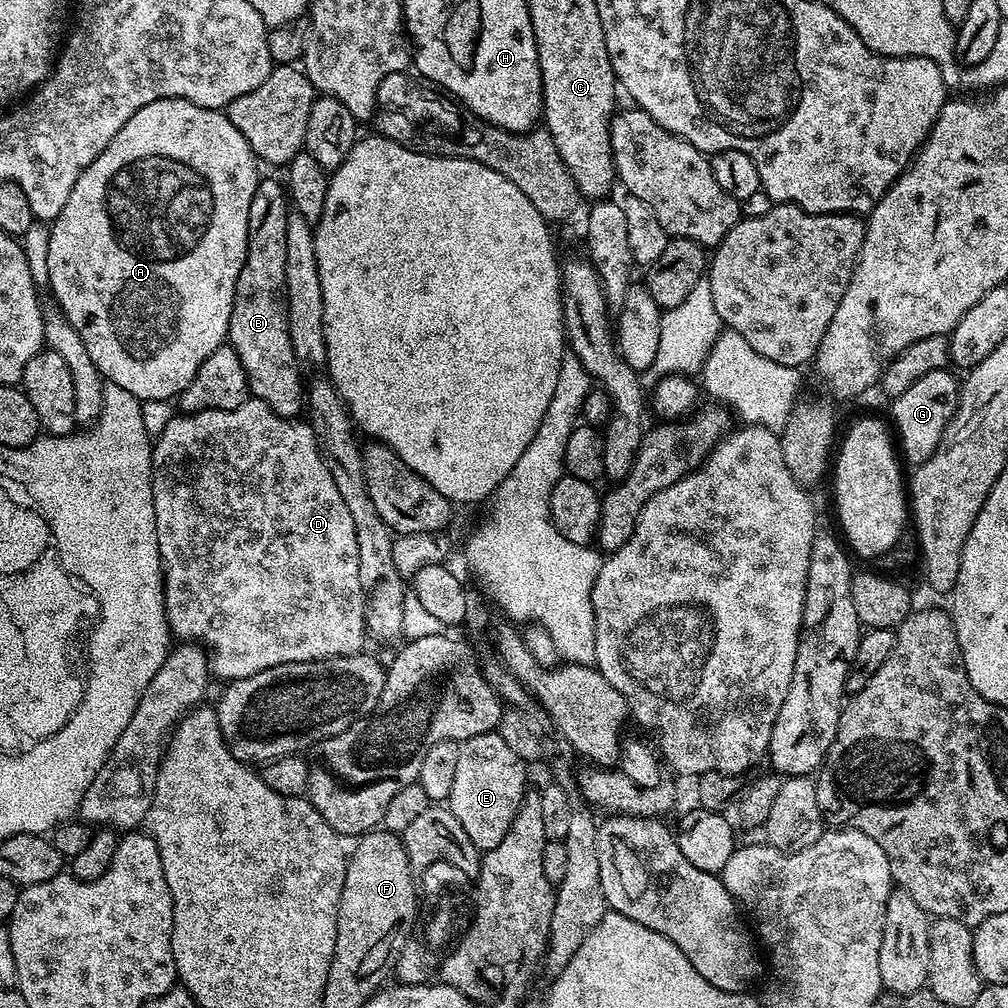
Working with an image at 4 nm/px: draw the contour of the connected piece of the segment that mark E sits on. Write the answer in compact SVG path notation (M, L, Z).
M499 731L478 734L461 743L458 767L454 769L454 790L450 790L446 804L451 808L454 818L462 822L462 830L470 834L470 842L474 842L476 848L487 850L498 846L502 838L506 838L506 830L510 830L514 818L520 813L520 804L529 787L528 772L524 769L524 764L522 757L514 754L514 750L510 750L506 742L502 742Z

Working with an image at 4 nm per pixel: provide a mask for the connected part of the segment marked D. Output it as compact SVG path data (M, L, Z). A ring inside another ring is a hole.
M250 398L242 406L234 410L202 410L201 412L189 412L176 414L173 420L164 424L160 437L155 437L152 446L152 501L154 502L154 522L158 530L158 550L160 551L160 565L164 568L164 609L168 619L168 628L173 637L180 642L195 642L203 646L210 657L210 672L213 677L221 676L224 682L250 678L262 670L270 670L274 666L283 664L301 664L311 660L329 660L339 656L355 656L366 641L366 625L364 623L364 591L362 590L362 578L358 574L358 534L354 526L354 518L350 516L350 510L346 508L346 502L342 500L342 494L338 494L338 486L334 484L334 478L328 469L328 463L324 461L324 453L320 451L316 435L312 433L312 425L300 418L279 416L266 406L266 402Z

